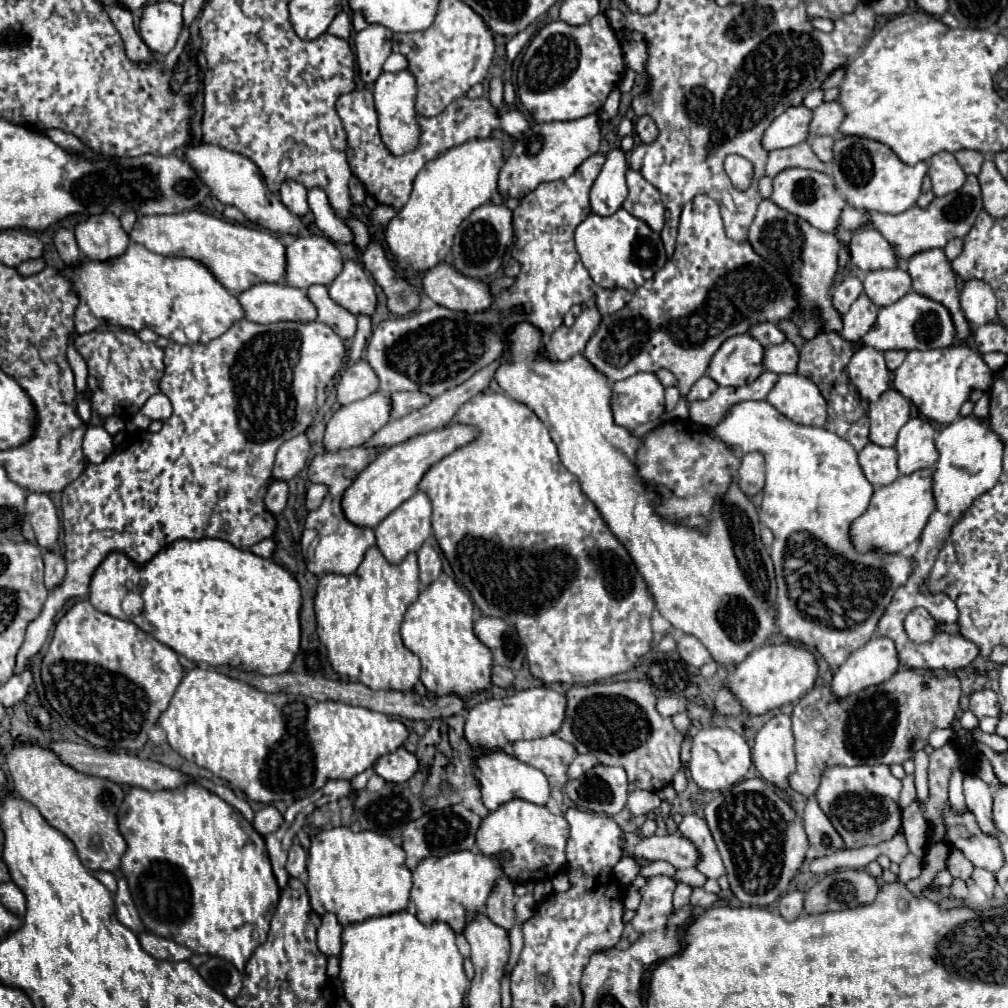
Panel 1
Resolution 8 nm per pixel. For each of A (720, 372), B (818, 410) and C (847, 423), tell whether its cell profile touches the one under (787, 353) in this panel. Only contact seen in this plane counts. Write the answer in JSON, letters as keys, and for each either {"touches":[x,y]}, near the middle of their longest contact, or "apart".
{"A":{"touches":[762,358]},"B":{"touches":[787,373]},"C":{"touches":[798,360]}}

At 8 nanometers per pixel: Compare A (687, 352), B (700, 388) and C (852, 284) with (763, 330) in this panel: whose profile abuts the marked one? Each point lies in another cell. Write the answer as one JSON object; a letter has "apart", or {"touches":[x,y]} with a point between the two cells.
{"A":{"touches":[759,323]},"B":"apart","C":"apart"}

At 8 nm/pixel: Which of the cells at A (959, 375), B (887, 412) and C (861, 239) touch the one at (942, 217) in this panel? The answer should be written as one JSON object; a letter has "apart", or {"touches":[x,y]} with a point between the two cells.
{"A":"apart","B":"apart","C":{"touches":[886,241]}}

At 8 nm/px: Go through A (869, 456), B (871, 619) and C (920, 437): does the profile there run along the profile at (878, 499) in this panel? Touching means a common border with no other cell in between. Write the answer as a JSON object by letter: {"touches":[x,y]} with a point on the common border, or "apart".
{"A":{"touches":[888,483]},"B":{"touches":[868,548]},"C":{"touches":[916,470]}}

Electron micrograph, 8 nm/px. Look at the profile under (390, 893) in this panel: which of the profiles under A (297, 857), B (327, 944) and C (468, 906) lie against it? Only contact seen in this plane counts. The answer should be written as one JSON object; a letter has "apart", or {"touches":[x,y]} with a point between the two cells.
{"A":{"touches":[305,863]},"B":{"touches":[335,916]},"C":{"touches":[410,888]}}

